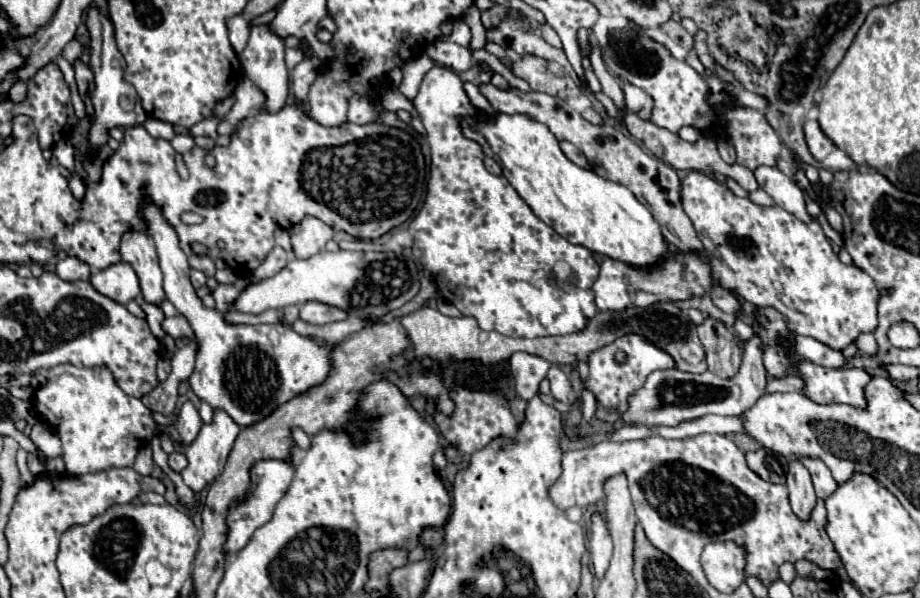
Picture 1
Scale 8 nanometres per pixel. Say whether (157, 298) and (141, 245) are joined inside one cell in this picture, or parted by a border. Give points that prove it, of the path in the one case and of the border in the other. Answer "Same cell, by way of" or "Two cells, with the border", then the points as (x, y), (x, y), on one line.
Same cell, by way of (148, 289), (147, 252)

